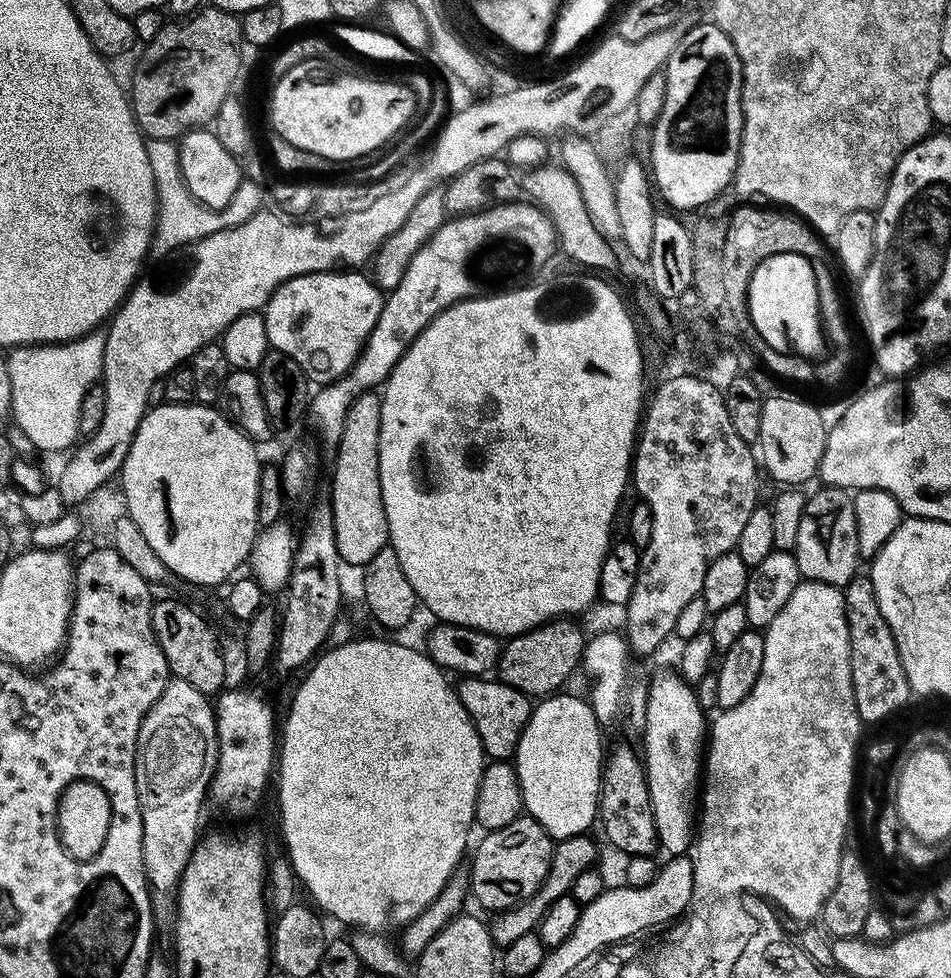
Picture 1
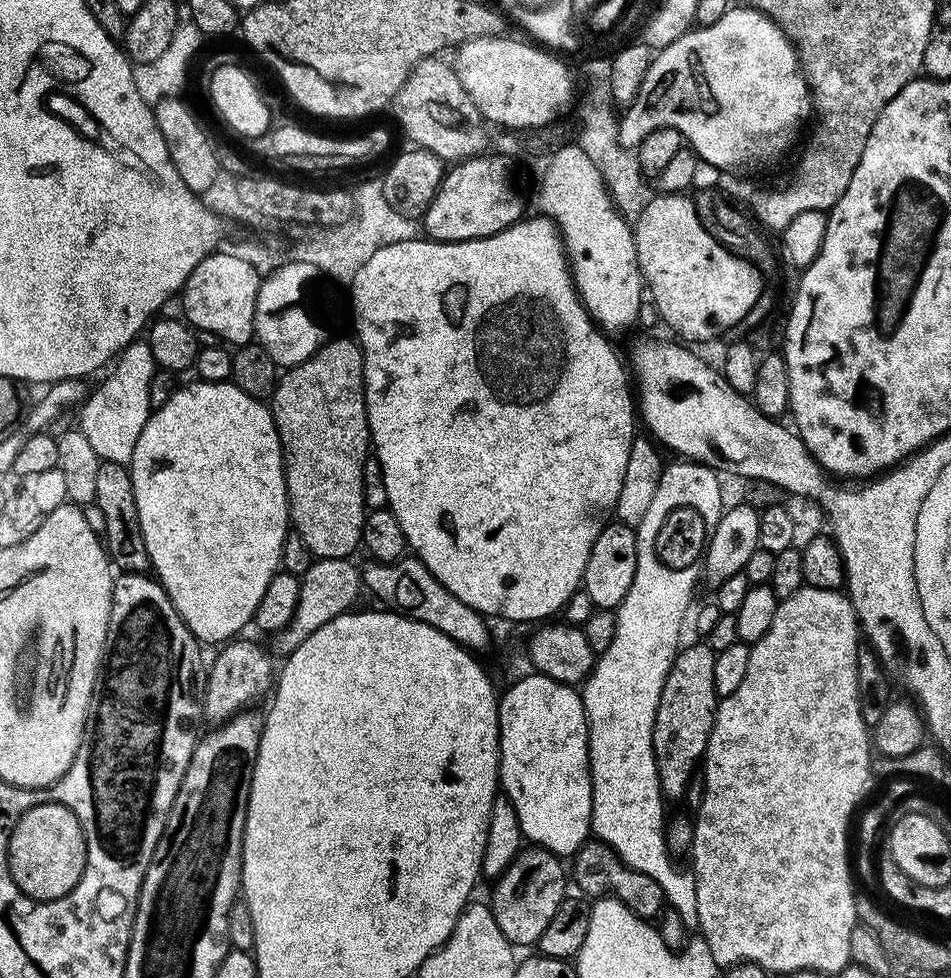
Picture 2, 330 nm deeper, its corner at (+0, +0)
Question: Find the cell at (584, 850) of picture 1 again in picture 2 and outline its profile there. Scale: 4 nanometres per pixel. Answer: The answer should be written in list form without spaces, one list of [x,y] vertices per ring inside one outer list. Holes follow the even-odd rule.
[[[595,838],[589,839],[577,850],[576,855],[571,857],[570,876],[571,879],[572,876],[576,879],[576,884],[585,892],[581,892],[585,897],[604,898],[609,896],[611,899],[620,900],[639,920],[655,921],[666,908],[664,891],[662,886],[658,886],[658,882],[654,882],[654,878],[649,878],[647,874],[642,874],[638,870],[626,866],[610,845]]]

